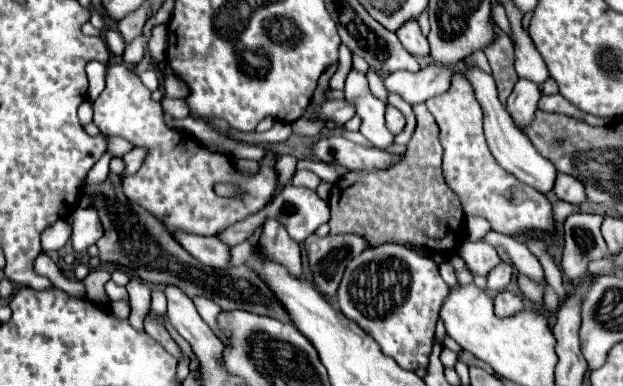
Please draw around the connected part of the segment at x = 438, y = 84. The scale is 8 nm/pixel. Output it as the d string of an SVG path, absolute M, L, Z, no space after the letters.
M427 64L419 72L391 72L385 76L387 90L401 94L405 102L417 104L425 102L433 96L439 96L451 88L453 80L453 68L447 68L443 64Z

